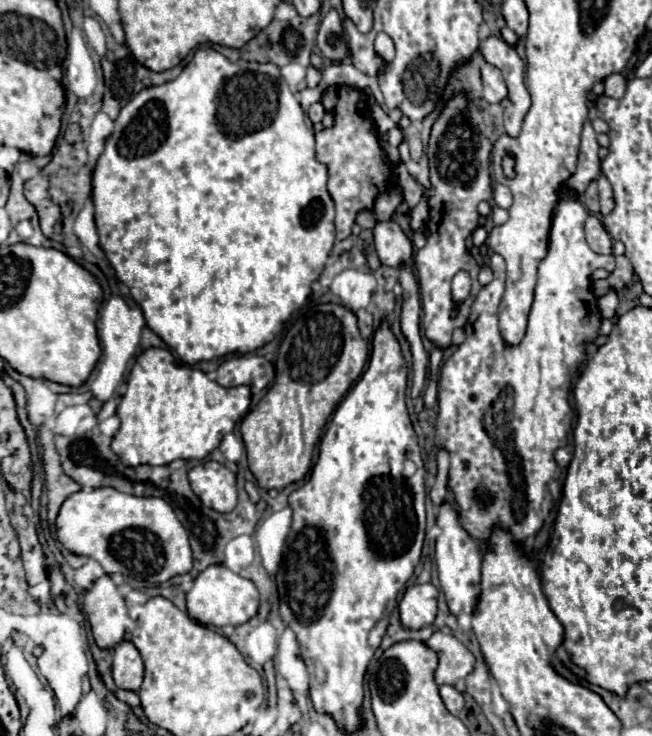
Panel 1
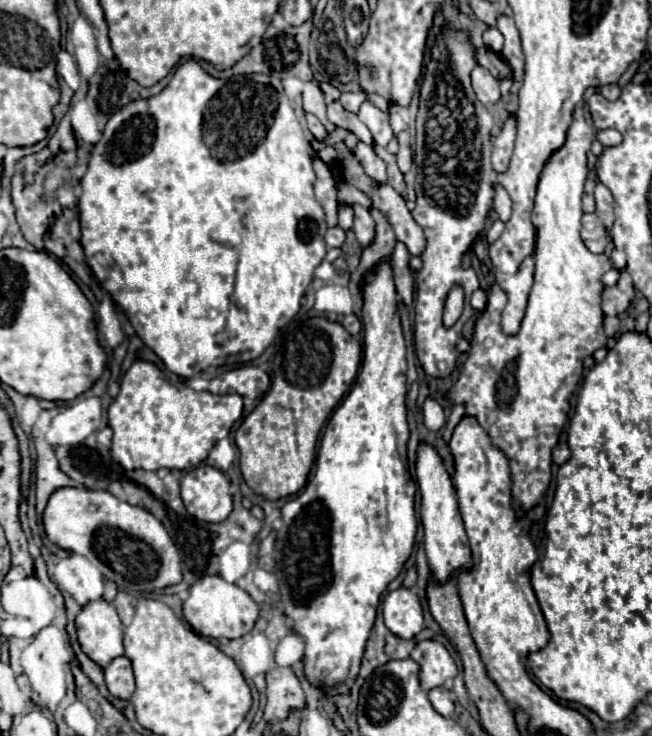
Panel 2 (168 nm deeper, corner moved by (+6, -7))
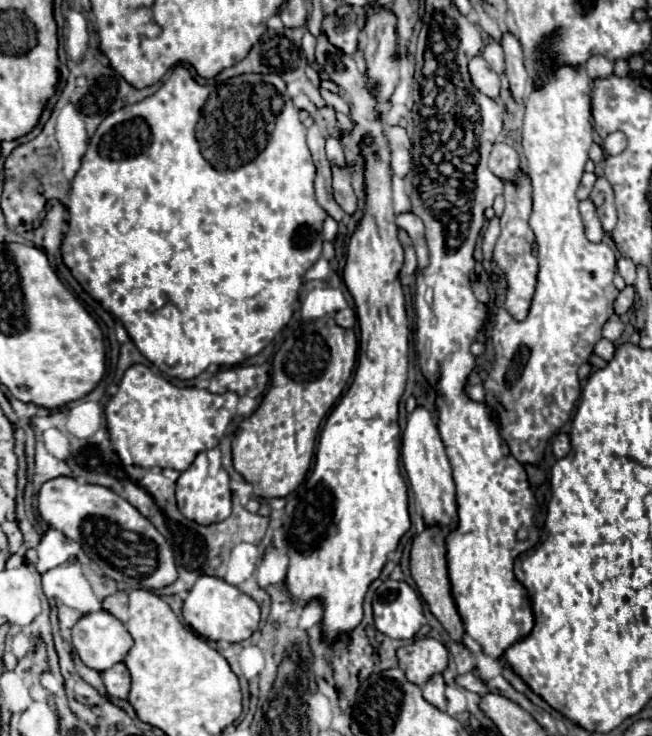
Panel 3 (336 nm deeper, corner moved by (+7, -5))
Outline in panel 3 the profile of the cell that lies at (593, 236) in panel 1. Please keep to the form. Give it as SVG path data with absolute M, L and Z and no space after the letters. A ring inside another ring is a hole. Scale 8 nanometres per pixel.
M587 199L587 201L581 201L579 203L579 211L581 211L581 219L583 219L583 225L585 225L585 235L589 241L593 243L599 243L605 235L603 227L601 227L601 221L597 217L597 211L595 211L595 205Z

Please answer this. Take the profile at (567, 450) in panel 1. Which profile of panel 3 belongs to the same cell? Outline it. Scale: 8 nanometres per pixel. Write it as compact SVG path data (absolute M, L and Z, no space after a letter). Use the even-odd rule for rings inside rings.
M559 433L555 439L553 439L553 453L557 459L565 457L569 453L569 435L567 433Z

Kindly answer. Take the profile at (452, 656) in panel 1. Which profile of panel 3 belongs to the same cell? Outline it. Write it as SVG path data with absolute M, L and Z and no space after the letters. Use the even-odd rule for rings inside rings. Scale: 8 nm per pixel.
M415 639L411 645L405 645L397 651L399 665L405 669L405 675L411 683L423 687L435 673L447 669L449 653L443 643L437 639Z

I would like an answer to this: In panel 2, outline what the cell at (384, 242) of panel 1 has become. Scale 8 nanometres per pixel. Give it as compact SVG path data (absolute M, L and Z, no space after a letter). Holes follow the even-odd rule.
M354 203L352 205L354 209L354 225L352 225L352 231L356 233L356 239L360 245L370 245L372 239L374 239L374 219L370 217L368 209Z

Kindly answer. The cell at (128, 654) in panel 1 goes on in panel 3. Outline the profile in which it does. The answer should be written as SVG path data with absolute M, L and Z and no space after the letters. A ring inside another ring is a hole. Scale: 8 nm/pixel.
M117 663L111 669L103 671L103 681L105 681L105 689L109 697L119 697L119 699L127 699L129 689L131 689L131 675L125 667L125 663Z

